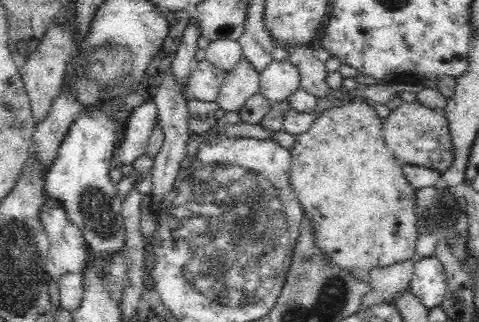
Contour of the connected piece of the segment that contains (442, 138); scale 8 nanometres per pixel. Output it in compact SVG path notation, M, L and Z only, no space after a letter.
M419 101L403 103L389 111L389 115L383 119L383 125L384 144L387 145L387 149L392 150L400 164L426 167L441 174L452 165L455 145L444 109L434 111L424 107Z

